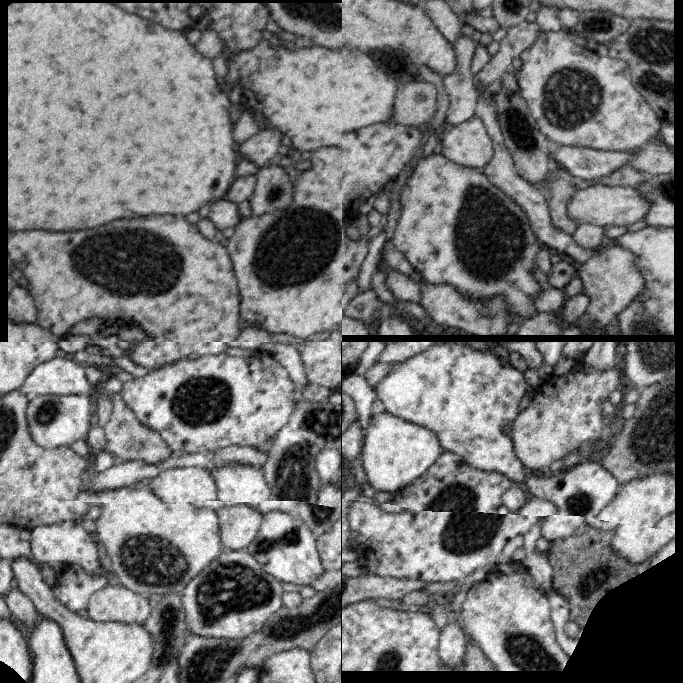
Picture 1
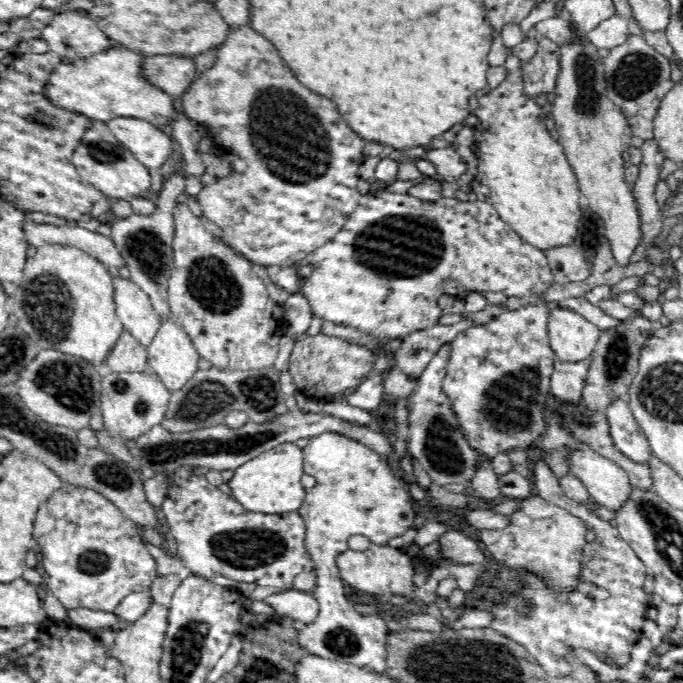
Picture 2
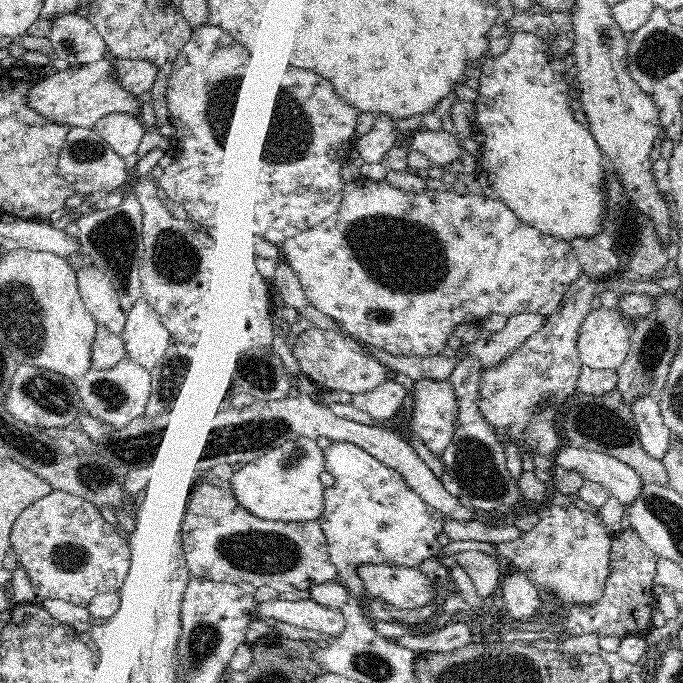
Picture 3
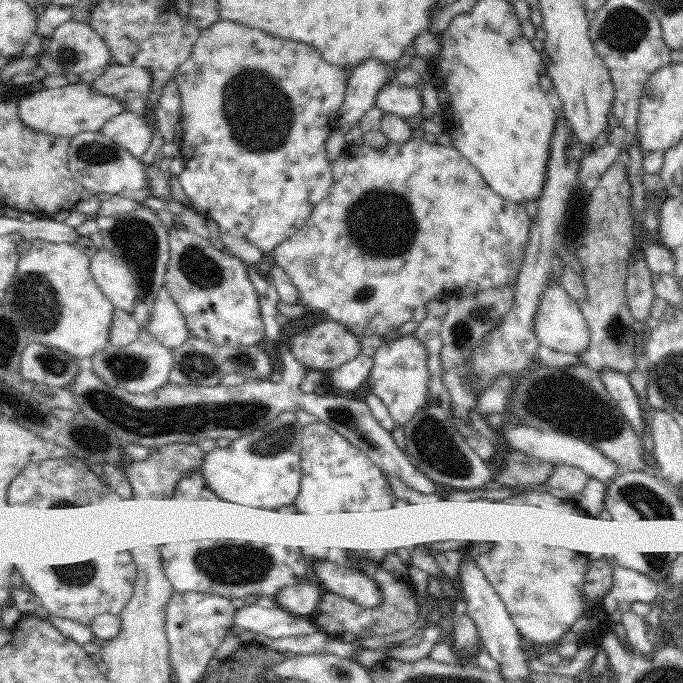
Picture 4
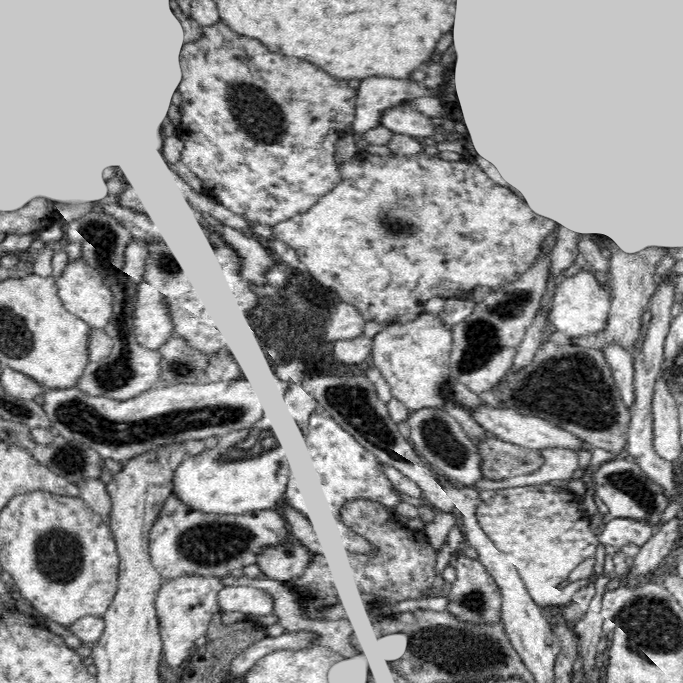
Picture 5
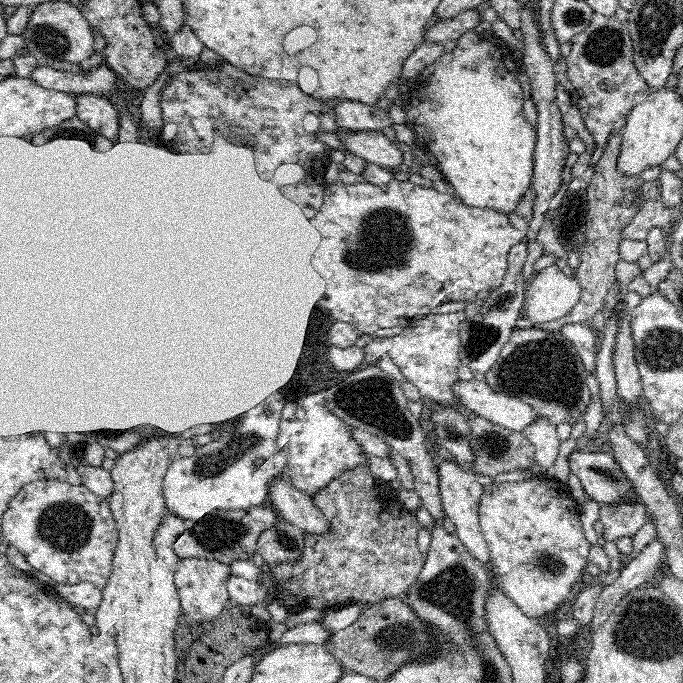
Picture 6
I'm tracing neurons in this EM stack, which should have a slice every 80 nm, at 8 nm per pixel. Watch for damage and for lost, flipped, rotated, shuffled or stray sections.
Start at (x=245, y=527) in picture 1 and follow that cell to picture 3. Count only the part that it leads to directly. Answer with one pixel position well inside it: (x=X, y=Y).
(x=107, y=351)

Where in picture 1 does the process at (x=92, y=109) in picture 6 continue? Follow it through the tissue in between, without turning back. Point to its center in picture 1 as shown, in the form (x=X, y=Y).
(x=59, y=375)

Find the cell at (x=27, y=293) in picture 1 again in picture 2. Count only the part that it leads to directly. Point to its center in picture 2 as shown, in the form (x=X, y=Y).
(x=171, y=74)

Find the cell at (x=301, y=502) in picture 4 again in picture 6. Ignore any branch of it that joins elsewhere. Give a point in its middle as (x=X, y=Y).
(x=320, y=449)

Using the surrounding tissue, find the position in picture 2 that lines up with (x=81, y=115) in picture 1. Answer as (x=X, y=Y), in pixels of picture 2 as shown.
(x=382, y=19)

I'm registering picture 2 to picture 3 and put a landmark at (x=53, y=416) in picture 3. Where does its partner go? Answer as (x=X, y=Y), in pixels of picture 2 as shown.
(x=66, y=401)

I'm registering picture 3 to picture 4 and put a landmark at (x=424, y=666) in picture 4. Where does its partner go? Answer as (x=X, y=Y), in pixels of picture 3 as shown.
(x=451, y=648)

